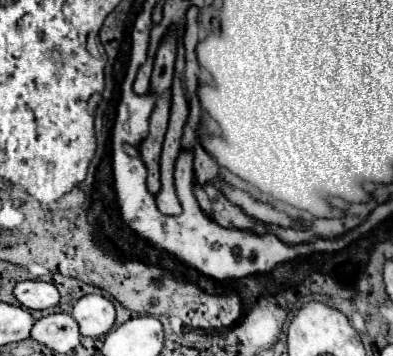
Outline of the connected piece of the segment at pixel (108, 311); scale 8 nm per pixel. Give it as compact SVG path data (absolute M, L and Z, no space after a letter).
M99 293L81 297L73 307L73 317L77 319L81 335L85 337L107 335L115 323L115 315L113 301Z

